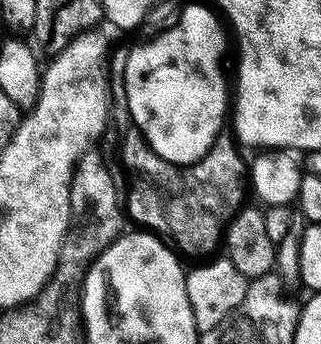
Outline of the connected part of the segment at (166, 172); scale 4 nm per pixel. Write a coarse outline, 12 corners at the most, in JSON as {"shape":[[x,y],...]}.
{"shape":[[223,130],[172,164],[121,140],[128,219],[182,257],[212,257],[246,203],[247,160]]}

